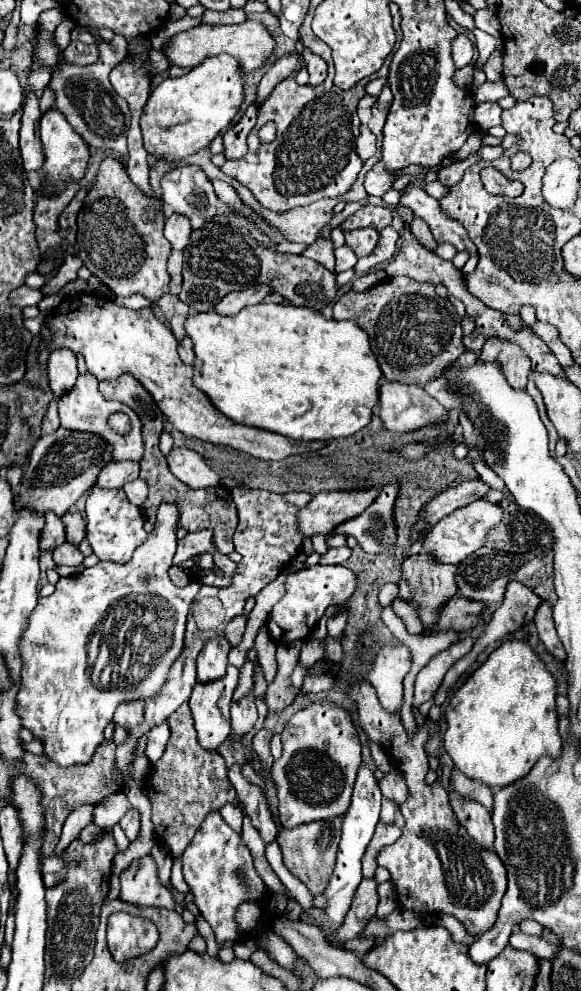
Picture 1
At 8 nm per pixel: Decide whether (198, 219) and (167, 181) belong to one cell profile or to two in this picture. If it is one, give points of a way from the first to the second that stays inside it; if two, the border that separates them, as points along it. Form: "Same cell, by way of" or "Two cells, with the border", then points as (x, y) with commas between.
Same cell, by way of (189, 209)

